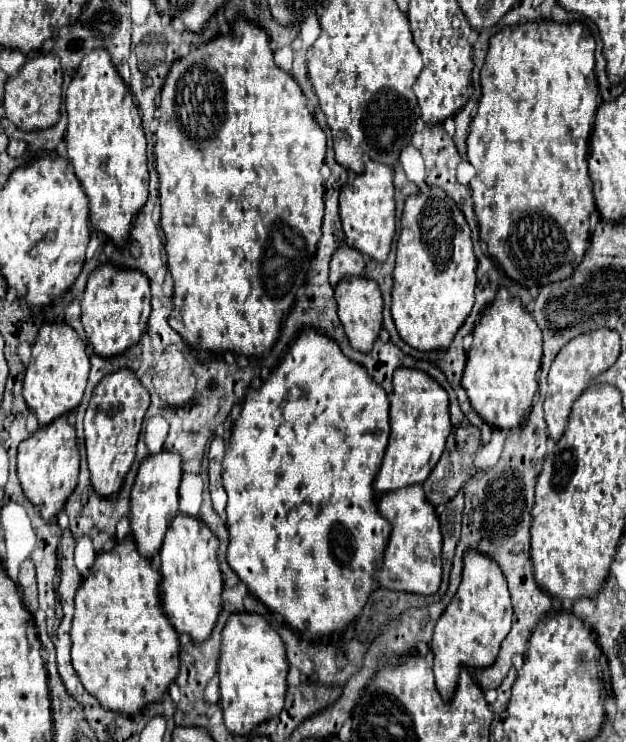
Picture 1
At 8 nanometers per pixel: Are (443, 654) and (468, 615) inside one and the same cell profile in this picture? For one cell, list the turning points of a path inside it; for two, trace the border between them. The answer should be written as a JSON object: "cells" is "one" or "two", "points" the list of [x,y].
{"cells":"one","points":[[452,647],[461,641]]}

